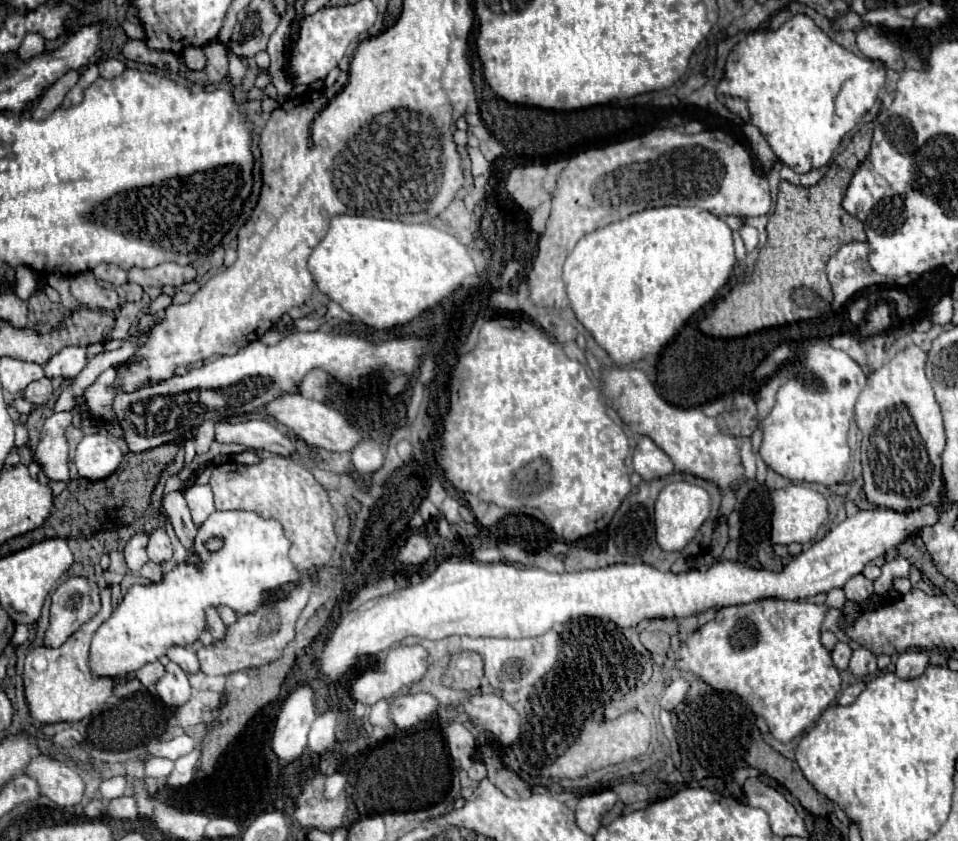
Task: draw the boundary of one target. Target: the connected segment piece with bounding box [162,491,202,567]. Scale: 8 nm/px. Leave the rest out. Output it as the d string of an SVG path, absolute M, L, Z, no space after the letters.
M170 491L162 497L162 509L168 513L170 523L174 527L174 533L178 535L180 543L184 545L184 549L188 551L188 561L194 567L202 565L202 559L198 557L198 553L194 551L194 537L196 537L196 527L192 523L190 517L190 509L184 501L184 495L180 491Z

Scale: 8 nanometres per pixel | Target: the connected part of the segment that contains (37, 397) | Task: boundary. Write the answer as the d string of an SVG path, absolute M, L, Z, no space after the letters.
M44 377L42 381L34 381L34 385L28 385L26 393L22 393L22 395L24 395L24 399L28 399L28 401L32 401L36 405L44 405L44 403L50 401L52 393L54 393L52 383L50 383L50 379Z

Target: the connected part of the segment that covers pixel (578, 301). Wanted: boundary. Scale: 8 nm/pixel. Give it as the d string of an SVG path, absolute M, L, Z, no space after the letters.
M658 207L658 209L644 209L640 213L632 213L622 221L610 223L610 225L596 229L594 233L588 233L586 237L582 237L564 263L562 279L564 279L570 307L576 315L576 319L584 325L584 329L594 337L594 341L610 355L610 359L616 365L630 365L630 363L644 359L646 355L656 355L680 331L680 327L686 323L686 319L718 293L718 289L728 281L734 265L736 265L736 257L734 257L732 229L720 217L714 217L712 213L698 209L698 207Z

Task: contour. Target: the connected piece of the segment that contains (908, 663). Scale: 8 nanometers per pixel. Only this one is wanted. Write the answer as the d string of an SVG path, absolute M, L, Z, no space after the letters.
M906 651L902 655L898 655L896 661L896 675L900 679L914 679L920 677L924 673L928 665L928 657L920 651Z

